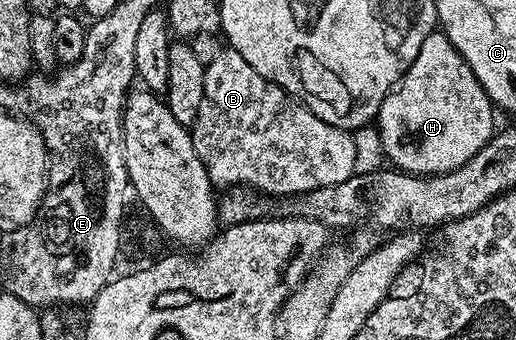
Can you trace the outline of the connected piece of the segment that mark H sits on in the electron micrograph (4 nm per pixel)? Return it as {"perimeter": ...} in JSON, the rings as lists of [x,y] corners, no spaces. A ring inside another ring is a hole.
{"perimeter":[[[434,30],[423,38],[415,62],[383,98],[375,127],[381,136],[384,159],[397,171],[443,176],[461,168],[493,137],[493,112],[495,106],[463,54],[451,46],[444,32]]]}

